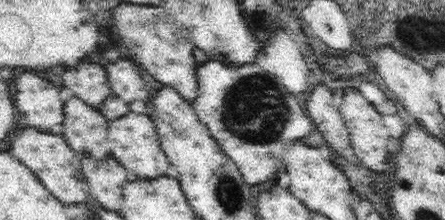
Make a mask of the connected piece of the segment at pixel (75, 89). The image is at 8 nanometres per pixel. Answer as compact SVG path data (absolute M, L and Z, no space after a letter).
M96 65L74 67L62 75L62 81L63 86L74 93L73 97L96 110L112 95L107 71Z

